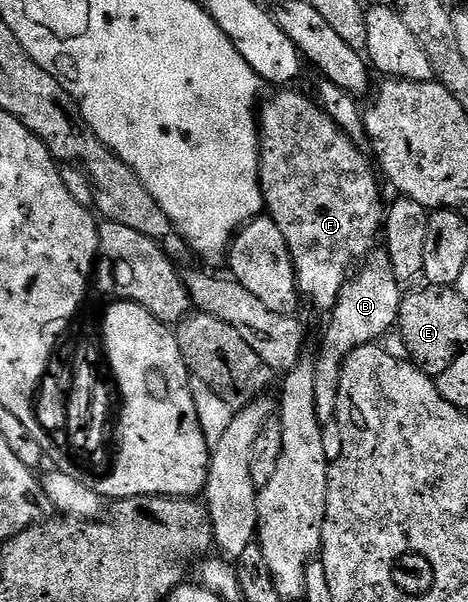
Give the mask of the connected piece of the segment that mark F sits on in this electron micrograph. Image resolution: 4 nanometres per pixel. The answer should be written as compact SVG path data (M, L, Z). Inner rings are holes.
M292 90L274 91L276 93L258 108L260 189L267 215L271 216L278 230L282 230L282 238L286 238L301 297L316 308L330 310L348 283L350 273L361 263L359 260L378 244L384 226L386 200L380 197L377 169L365 149L355 144L313 97L312 101L300 92L288 91Z

